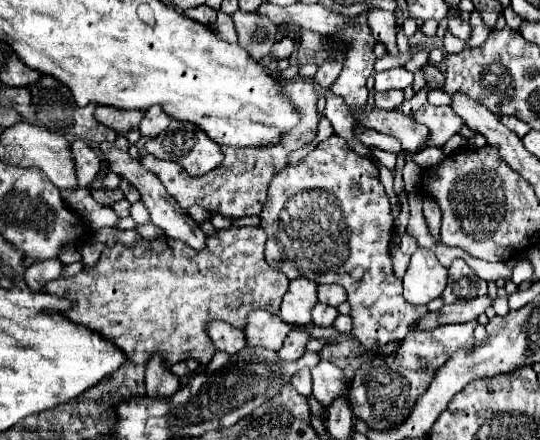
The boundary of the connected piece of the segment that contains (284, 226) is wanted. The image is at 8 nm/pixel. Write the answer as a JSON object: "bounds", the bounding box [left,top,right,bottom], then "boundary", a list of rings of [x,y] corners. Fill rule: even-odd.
{"bounds":[259,136,429,348],"boundary":[[[329,136],[297,166],[283,168],[269,184],[267,202],[259,216],[261,228],[267,234],[265,256],[273,266],[279,266],[289,280],[305,276],[317,284],[339,284],[347,290],[353,318],[351,334],[365,348],[381,348],[391,340],[403,340],[419,318],[429,312],[427,306],[413,306],[403,298],[401,280],[393,272],[389,246],[395,226],[389,198],[379,180],[379,168],[365,156],[355,154],[341,136]],[[359,266],[363,268],[363,282],[351,282],[351,272]]]}

